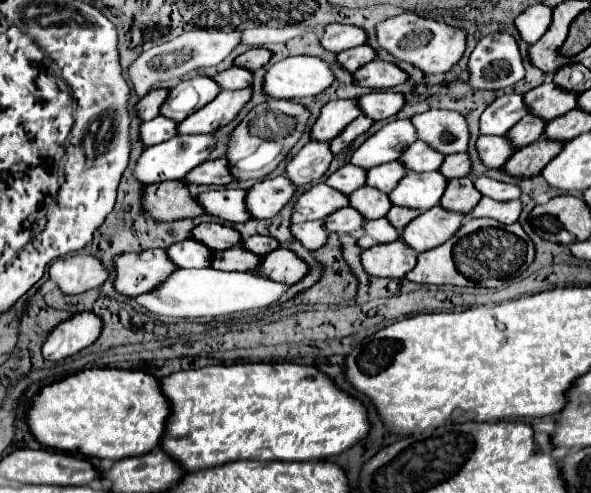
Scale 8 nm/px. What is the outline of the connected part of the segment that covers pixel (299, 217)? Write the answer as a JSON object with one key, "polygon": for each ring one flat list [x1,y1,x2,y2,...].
{"polygon":[[325,183,313,185,309,191,305,191,295,203,293,203,293,215,291,223,303,223,313,219,325,219,325,215,331,215,337,211,337,207,347,207,347,195,341,195,339,191,333,191]]}

